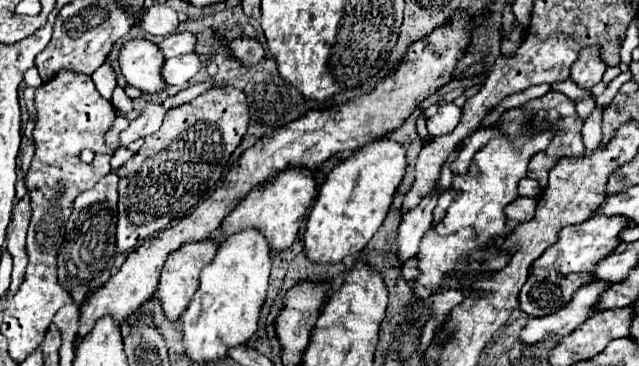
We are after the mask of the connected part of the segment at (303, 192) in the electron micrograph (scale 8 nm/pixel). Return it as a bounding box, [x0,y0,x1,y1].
[221,167,317,255]

